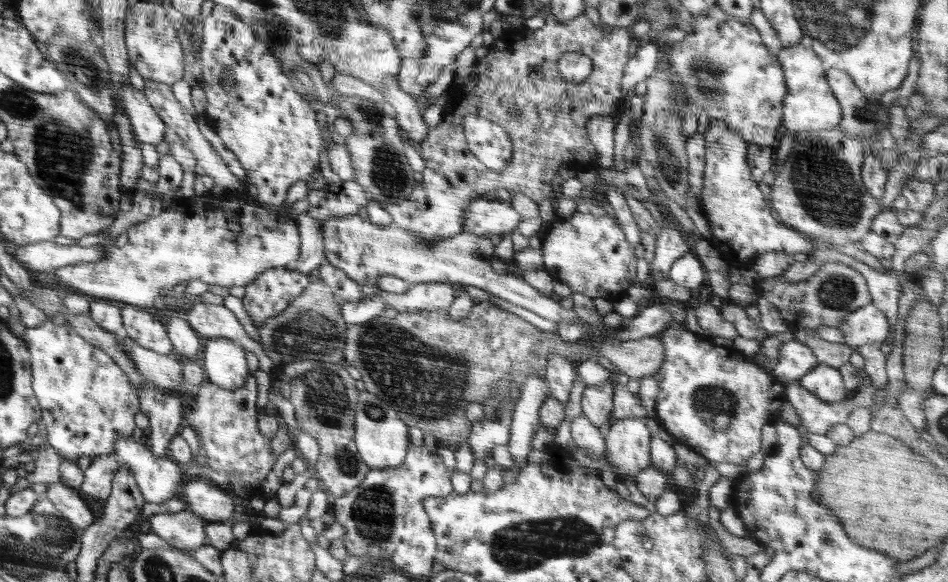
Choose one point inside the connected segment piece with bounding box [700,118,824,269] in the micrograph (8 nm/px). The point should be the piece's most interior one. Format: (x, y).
(742, 226)

